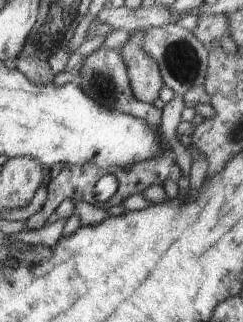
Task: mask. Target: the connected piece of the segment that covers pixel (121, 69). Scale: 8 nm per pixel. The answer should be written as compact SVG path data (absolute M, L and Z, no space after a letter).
M99 49L95 50L91 55L84 57L79 69L78 82L88 94L101 105L110 110L117 110L132 116L137 116L148 121L150 126L156 130L161 125L161 109L160 105L151 105L139 101L130 86L128 69L122 60L120 49Z

